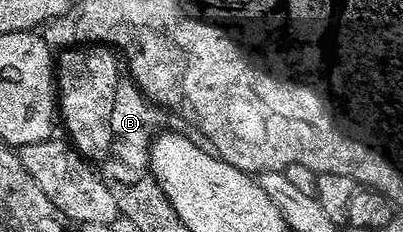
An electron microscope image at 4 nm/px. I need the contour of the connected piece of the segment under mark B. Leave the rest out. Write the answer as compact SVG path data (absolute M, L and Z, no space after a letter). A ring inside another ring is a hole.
M120 56L114 60L115 88L109 113L109 146L106 158L108 176L121 183L136 183L150 174L151 142L164 132L170 125L170 112L154 102L150 102L136 87L131 74L128 73L126 62ZM111 163L111 164L110 164Z

